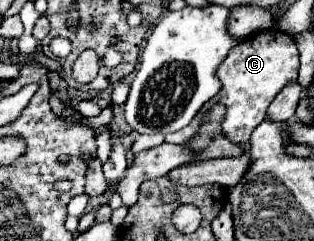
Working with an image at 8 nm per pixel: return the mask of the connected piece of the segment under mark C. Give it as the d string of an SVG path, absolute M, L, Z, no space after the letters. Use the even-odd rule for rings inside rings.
M266 29L256 33L250 39L244 39L236 45L236 49L230 51L230 55L224 59L224 63L218 67L218 77L224 85L224 89L216 95L216 99L210 101L210 105L204 105L204 109L192 119L192 123L176 133L166 135L166 143L184 145L198 133L200 125L204 123L204 115L212 109L212 105L222 103L226 107L226 115L222 121L222 133L232 141L248 141L250 133L262 123L264 113L268 105L274 101L274 97L292 81L298 79L298 47L292 35L280 31L280 29Z

